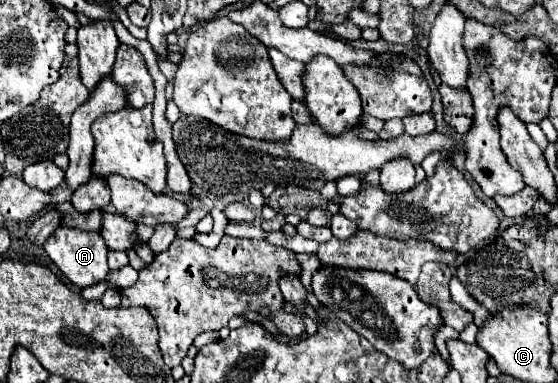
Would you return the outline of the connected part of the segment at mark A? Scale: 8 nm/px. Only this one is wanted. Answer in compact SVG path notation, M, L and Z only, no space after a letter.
M58 227L48 237L48 241L44 243L44 251L56 263L56 267L64 273L64 277L72 285L76 285L80 289L104 281L106 275L108 275L108 271L110 271L110 267L106 263L108 247L106 247L106 243L104 243L104 239L102 239L100 233L82 231L82 229L70 229L70 227Z

